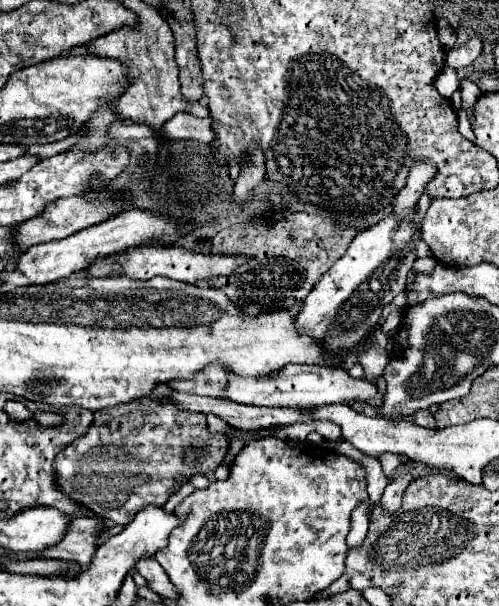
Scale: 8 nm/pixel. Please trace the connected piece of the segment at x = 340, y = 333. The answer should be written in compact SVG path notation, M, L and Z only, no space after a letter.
M418 205L412 207L408 217L398 217L396 213L390 213L388 217L384 217L374 227L358 233L356 239L350 243L346 255L340 257L322 275L322 279L314 285L310 295L304 299L302 309L298 313L298 319L296 319L296 325L302 331L308 331L310 335L326 341L326 347L330 351L344 351L346 347L354 347L358 343L358 339L362 339L376 325L384 305L392 303L392 299L398 293L402 293L406 287L406 277L412 271L412 265L416 261L416 249L412 243L412 235L416 231L420 231L420 227L416 227L416 223L414 223L416 211L418 211Z

